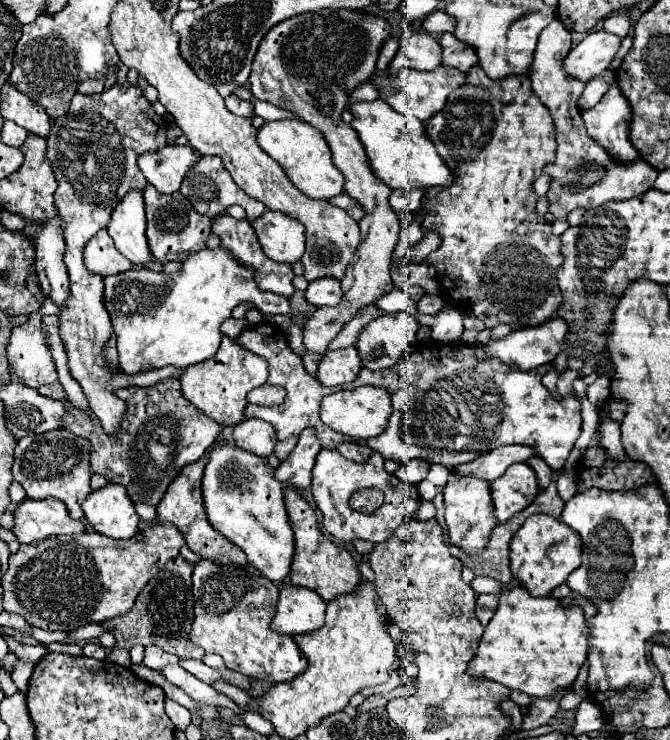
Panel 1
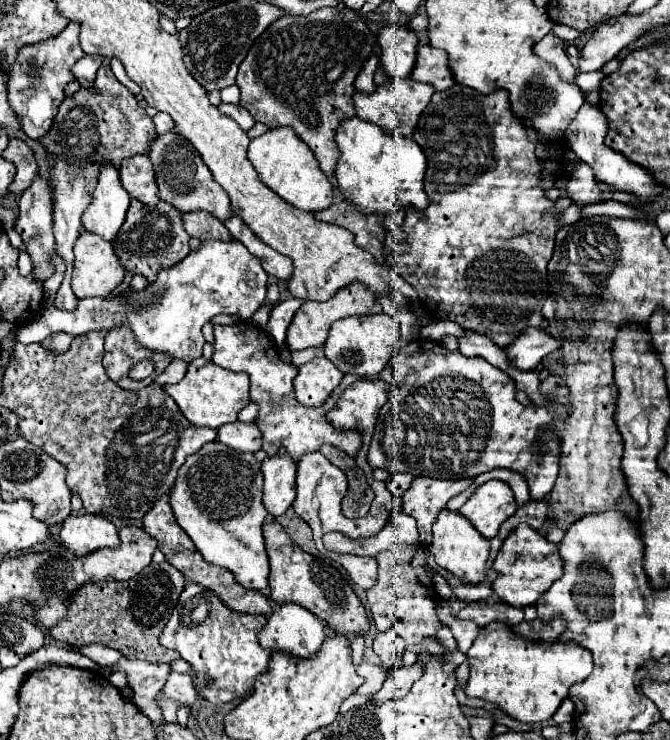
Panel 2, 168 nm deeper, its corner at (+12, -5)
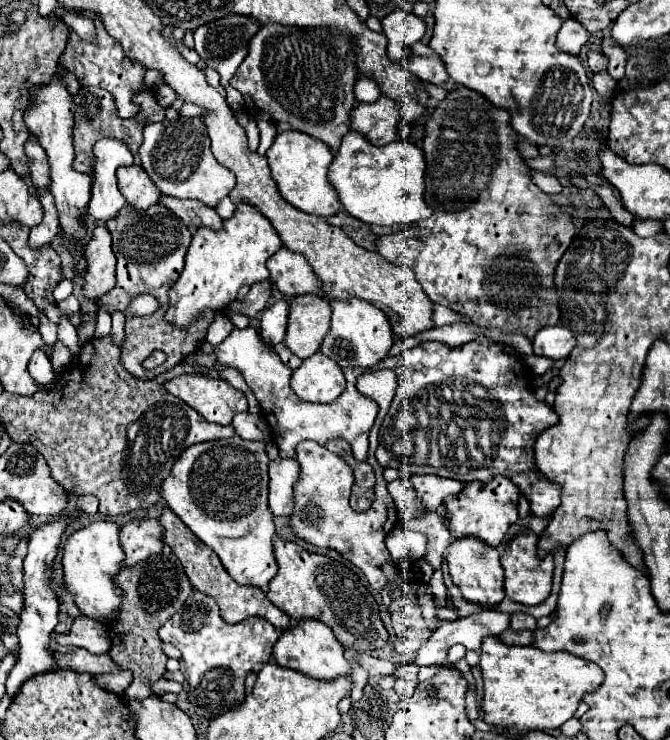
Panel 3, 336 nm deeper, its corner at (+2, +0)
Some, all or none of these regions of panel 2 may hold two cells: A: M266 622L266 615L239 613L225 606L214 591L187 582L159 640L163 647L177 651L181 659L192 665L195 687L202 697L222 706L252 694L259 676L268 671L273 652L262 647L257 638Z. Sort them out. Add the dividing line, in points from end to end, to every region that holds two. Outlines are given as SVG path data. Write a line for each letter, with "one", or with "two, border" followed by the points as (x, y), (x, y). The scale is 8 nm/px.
A: one

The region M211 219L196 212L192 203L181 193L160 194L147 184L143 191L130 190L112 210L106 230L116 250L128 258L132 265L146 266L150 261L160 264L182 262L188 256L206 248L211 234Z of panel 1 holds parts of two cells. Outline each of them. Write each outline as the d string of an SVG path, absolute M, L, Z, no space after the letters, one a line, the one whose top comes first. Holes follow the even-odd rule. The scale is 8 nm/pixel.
M147 184L143 190L146 216L146 238L151 249L153 261L160 264L182 262L188 256L206 248L206 241L211 234L211 219L196 212L192 203L181 193L160 194L154 186Z
M130 190L116 204L106 226L116 250L132 265L146 266L153 261L146 238L146 216L143 191Z

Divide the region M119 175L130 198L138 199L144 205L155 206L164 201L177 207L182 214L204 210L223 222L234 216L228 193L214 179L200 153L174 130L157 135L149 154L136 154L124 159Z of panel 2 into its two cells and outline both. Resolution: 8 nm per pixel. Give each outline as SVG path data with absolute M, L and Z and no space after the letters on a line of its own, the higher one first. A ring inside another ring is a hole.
M174 130L156 136L156 140L151 143L149 156L155 168L161 201L177 207L182 214L204 210L223 222L234 216L228 193L214 179L200 153Z
M136 154L124 159L119 168L120 181L130 198L138 199L144 205L159 203L156 172L149 154Z

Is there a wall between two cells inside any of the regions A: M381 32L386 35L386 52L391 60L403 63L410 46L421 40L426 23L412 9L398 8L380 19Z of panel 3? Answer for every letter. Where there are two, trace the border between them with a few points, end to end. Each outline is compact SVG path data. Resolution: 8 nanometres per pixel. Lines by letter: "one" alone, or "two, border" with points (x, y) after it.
A: one

